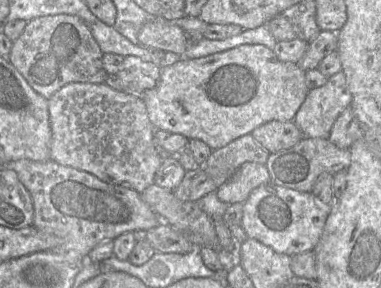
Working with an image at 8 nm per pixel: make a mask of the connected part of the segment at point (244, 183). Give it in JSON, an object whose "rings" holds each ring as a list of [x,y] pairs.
{"rings":[[[246,162],[215,192],[219,200],[224,203],[244,203],[254,189],[270,182],[269,171],[265,164]]]}

